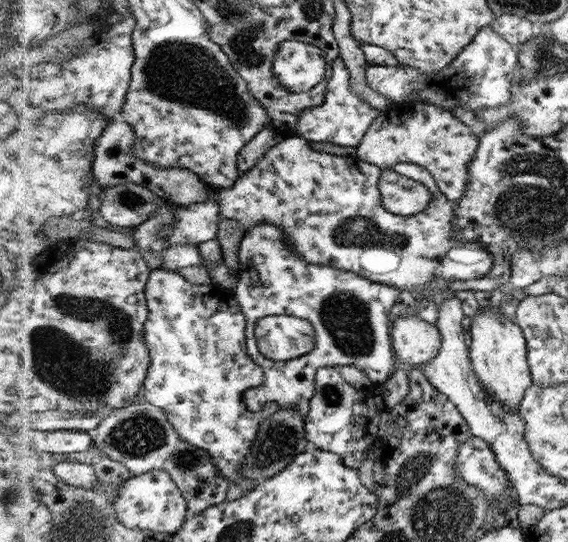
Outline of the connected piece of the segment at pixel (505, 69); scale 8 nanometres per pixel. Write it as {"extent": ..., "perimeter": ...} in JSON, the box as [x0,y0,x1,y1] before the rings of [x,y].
{"extent":[365,26,519,112],"perimeter":[[[491,26],[480,30],[480,36],[472,39],[468,48],[460,51],[460,60],[448,64],[438,75],[428,75],[410,66],[377,66],[366,64],[365,81],[372,90],[376,90],[392,100],[393,103],[406,101],[411,94],[418,100],[448,109],[455,106],[470,112],[505,106],[511,102],[513,80],[519,67],[518,49],[499,35]]]}

